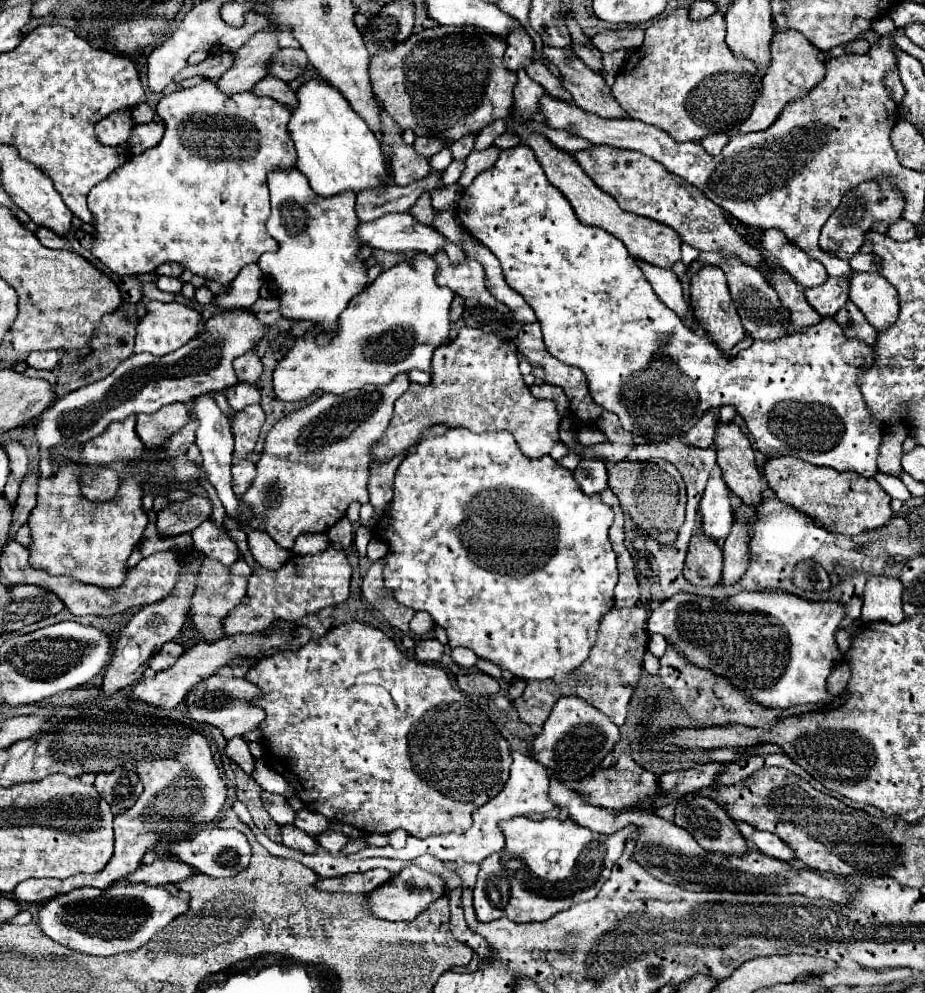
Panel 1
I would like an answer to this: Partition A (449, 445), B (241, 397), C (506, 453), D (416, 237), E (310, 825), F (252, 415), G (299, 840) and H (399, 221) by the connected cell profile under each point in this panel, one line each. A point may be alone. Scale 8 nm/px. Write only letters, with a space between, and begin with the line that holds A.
A C
B
D H
E
F
G

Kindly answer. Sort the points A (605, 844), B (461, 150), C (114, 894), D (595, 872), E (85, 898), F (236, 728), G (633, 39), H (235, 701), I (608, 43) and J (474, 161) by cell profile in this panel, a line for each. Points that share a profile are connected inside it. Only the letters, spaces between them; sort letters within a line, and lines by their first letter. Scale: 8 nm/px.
A D
B
C E
F H
G I
J

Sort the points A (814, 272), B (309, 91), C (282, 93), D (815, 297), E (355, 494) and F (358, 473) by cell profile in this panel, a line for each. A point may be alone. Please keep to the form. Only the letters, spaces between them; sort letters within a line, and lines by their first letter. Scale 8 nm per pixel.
A
B
C
D
E F

